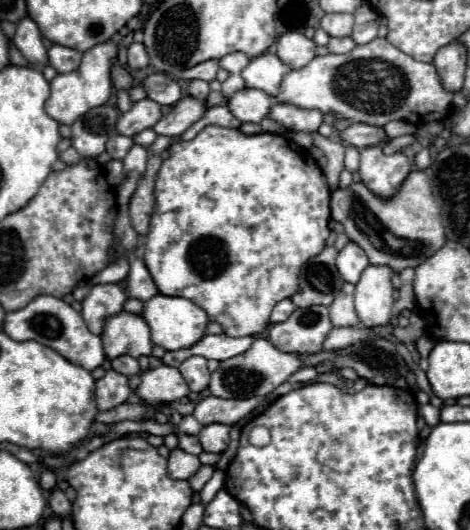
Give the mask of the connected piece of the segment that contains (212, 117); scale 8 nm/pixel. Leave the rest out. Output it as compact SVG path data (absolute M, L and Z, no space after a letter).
M225 105L213 107L213 109L207 109L205 115L203 115L193 127L189 127L179 139L181 139L181 141L191 141L199 131L203 131L203 129L209 127L209 125L219 125L219 127L239 127L241 121L237 121Z

